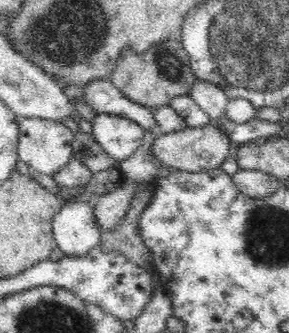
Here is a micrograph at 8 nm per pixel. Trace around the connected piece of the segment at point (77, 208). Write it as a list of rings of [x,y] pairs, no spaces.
[[[72,198],[53,216],[53,235],[65,256],[82,256],[98,246],[102,230],[91,200]]]

